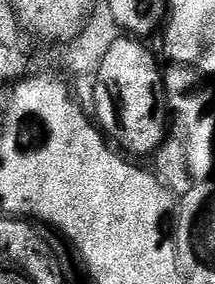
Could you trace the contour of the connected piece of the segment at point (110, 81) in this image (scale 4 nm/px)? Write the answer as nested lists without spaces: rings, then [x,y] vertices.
[[[116,39],[110,45],[103,63],[98,66],[99,81],[95,84],[94,115],[97,117],[98,127],[105,130],[108,137],[116,136],[123,143],[124,153],[132,157],[150,157],[166,142],[169,131],[165,92],[161,87],[165,76],[161,68],[159,72],[159,64],[155,61],[154,54],[143,45],[146,43],[142,39],[123,39],[127,40]]]

